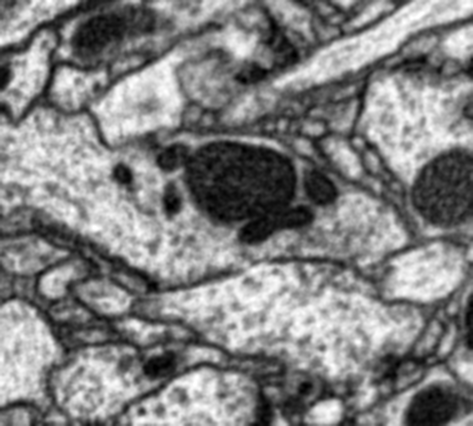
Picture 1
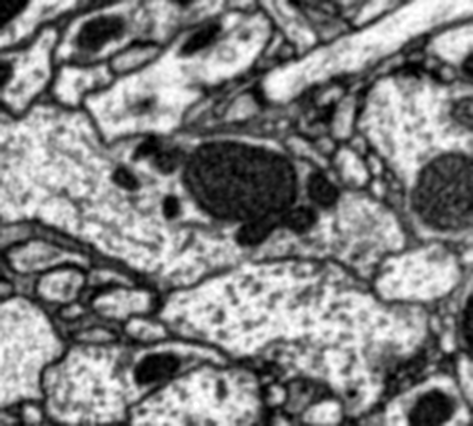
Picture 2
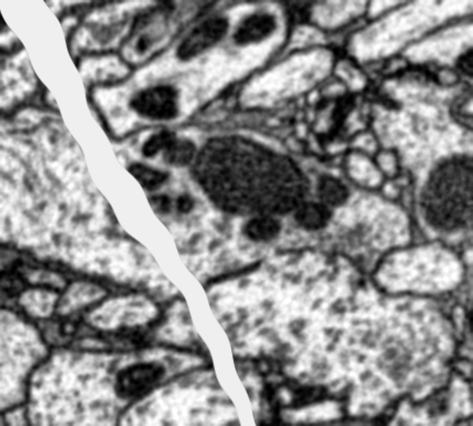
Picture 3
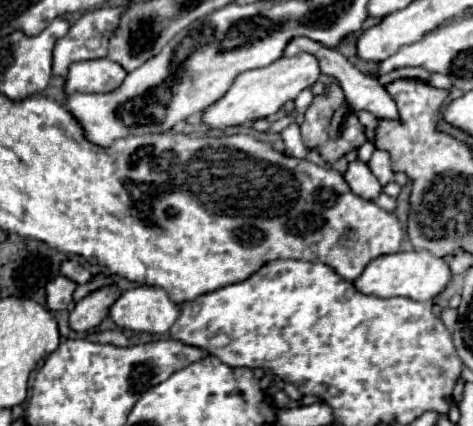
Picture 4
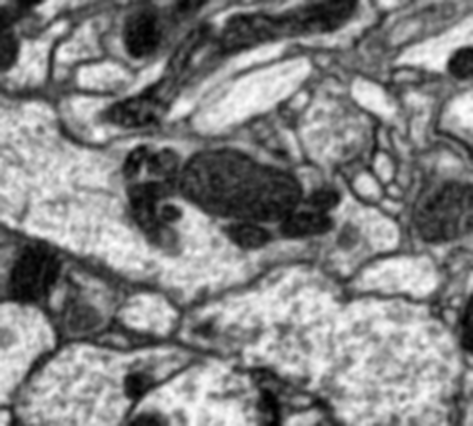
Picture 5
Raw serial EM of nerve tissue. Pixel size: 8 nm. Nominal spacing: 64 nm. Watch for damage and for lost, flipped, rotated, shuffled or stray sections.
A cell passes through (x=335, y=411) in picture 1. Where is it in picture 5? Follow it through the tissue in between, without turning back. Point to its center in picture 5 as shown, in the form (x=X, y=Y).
(x=299, y=422)

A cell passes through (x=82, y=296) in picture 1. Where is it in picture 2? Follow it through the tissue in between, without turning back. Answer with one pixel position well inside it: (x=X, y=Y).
(x=114, y=303)

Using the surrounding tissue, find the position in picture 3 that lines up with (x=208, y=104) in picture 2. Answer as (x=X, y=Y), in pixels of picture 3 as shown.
(x=217, y=99)

